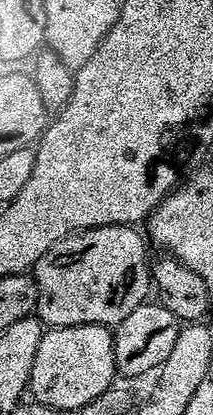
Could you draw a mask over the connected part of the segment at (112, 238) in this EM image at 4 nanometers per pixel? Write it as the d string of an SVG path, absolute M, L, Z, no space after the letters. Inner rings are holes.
M99 226L97 230L81 230L52 246L34 267L35 317L48 328L115 328L130 312L145 305L152 286L148 262L150 246L145 235L138 231L130 226Z

